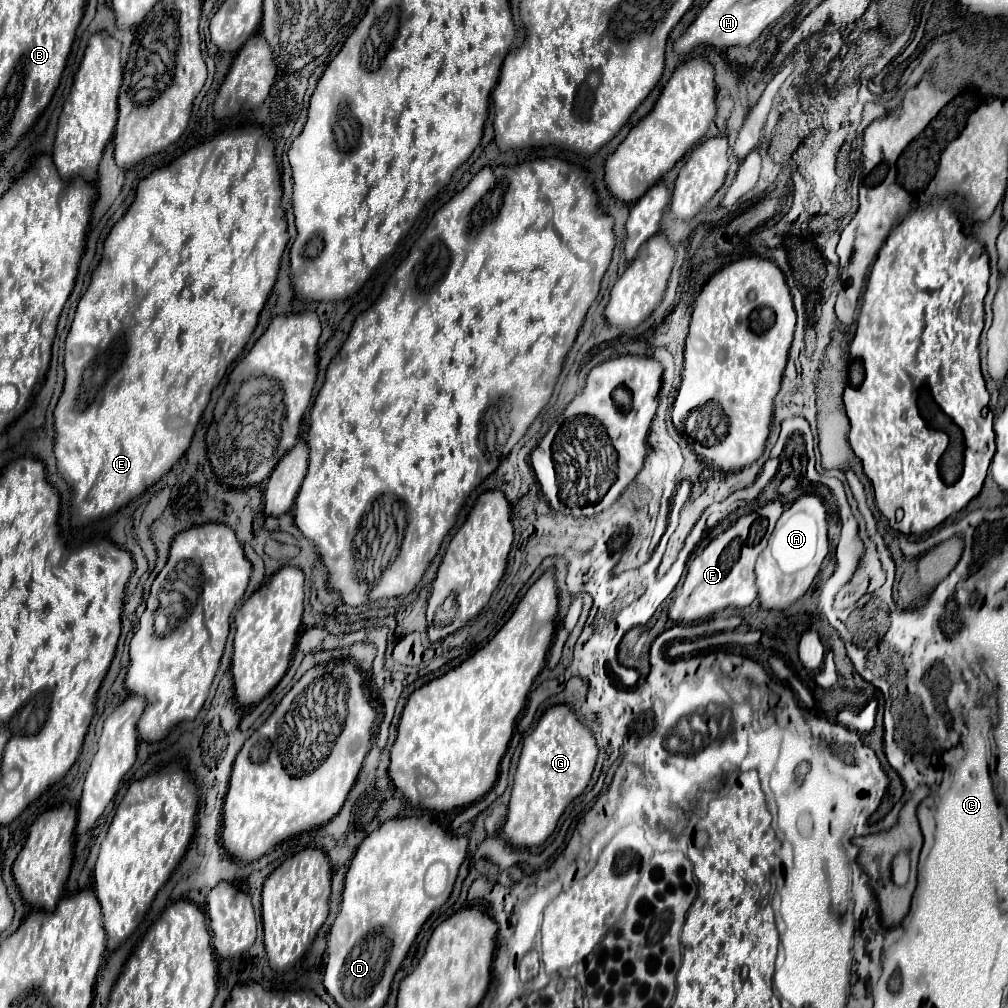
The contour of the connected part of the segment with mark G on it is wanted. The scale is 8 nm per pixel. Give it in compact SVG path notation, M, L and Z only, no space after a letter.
M566 704L550 706L522 746L504 824L506 840L518 848L542 844L554 832L566 806L588 786L596 758L594 734L576 718L572 708Z

